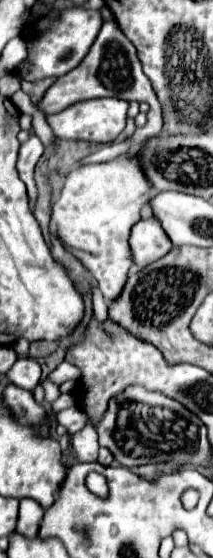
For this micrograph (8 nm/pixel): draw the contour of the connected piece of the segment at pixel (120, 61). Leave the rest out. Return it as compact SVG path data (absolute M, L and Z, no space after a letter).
M104 22L100 34L96 36L90 52L86 54L86 58L82 60L82 64L78 64L78 68L70 70L66 76L60 76L52 88L46 92L46 96L42 98L42 102L38 104L40 110L48 114L56 114L62 112L64 108L82 102L82 100L92 100L92 98L104 98L104 96L116 96L116 98L134 98L136 102L146 102L150 106L150 120L146 122L146 126L142 130L136 130L128 140L124 142L114 142L114 144L106 144L102 150L90 154L86 160L82 160L82 164L96 164L96 162L108 162L112 158L118 158L126 152L134 152L138 150L146 140L158 136L162 132L162 112L160 112L160 102L156 98L156 92L152 90L150 78L142 72L142 64L138 60L136 48L134 44L122 34L122 30L118 28L116 22Z

